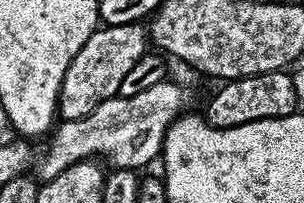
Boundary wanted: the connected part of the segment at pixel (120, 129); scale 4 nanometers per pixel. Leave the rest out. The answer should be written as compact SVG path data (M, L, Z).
M172 80L154 83L154 87L141 91L139 95L117 95L106 99L98 103L98 107L94 107L86 119L60 121L51 130L47 138L48 146L40 157L41 178L44 181L54 179L54 175L62 175L66 167L79 161L103 159L109 166L118 169L140 171L155 157L157 160L161 156L169 127L191 106L188 104L192 101L191 91Z

